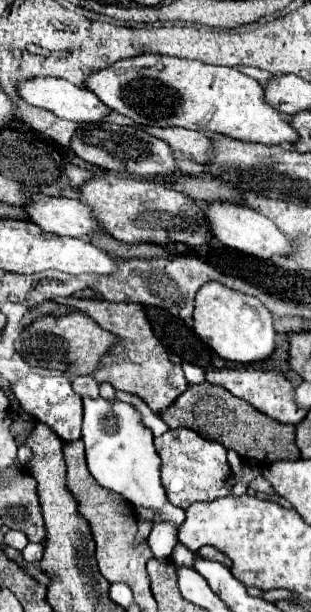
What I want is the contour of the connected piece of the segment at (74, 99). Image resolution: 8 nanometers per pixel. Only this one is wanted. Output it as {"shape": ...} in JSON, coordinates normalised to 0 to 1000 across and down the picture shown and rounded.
{"shape":[[[103,127],[103,131],[77,131],[58,141],[64,157],[122,176],[161,180],[174,183],[186,193],[206,196],[232,196],[232,199],[328,199],[341,196],[341,190],[360,183],[347,173],[334,173],[334,167],[322,167],[322,160],[309,160],[309,154],[296,154],[277,144],[251,144],[219,131],[193,131],[193,127]]]}

